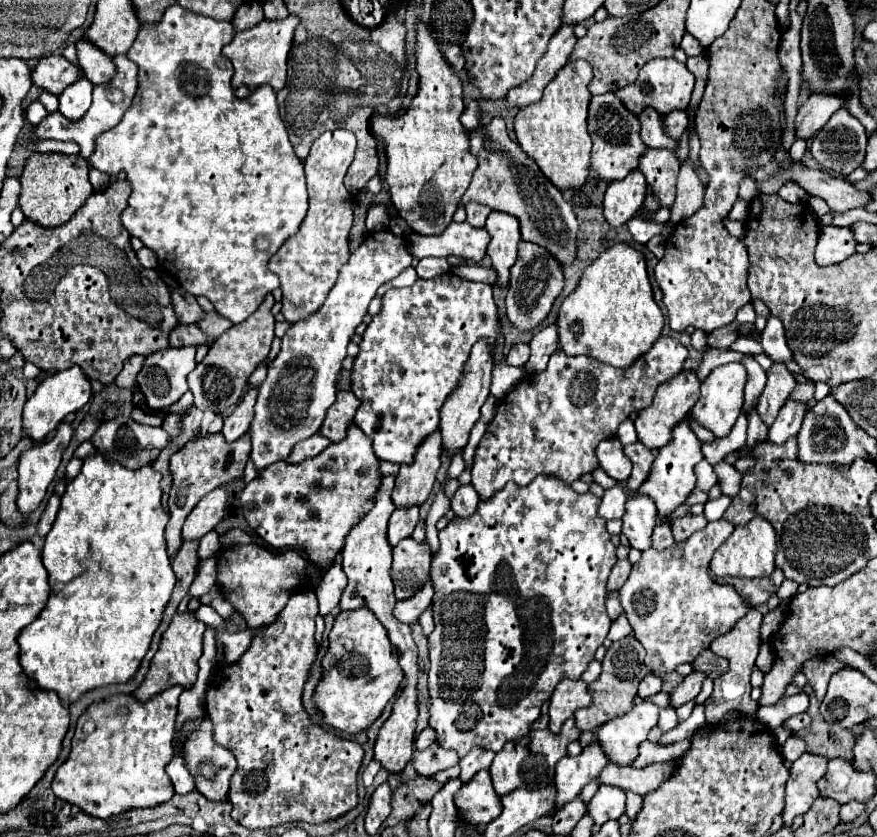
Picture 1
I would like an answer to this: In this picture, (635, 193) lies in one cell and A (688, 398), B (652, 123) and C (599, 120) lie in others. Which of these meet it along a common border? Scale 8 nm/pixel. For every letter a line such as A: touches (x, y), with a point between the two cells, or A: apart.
A: apart
B: apart
C: touches (623, 178)

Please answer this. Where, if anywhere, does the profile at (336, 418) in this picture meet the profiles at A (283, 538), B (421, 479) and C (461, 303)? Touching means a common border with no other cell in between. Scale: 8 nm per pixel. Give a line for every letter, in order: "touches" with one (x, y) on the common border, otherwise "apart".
A: touches (345, 435)
B: apart
C: touches (359, 407)

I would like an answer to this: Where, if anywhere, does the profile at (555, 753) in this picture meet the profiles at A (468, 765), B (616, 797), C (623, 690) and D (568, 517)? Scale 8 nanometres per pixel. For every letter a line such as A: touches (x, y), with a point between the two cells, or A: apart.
A: touches (491, 761)
B: apart
C: touches (575, 725)
D: touches (516, 742)

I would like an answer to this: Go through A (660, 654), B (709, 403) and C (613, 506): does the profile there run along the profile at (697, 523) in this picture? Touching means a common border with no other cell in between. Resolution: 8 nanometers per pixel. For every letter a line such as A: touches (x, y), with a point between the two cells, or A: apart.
A: touches (692, 534)
B: apart
C: apart

